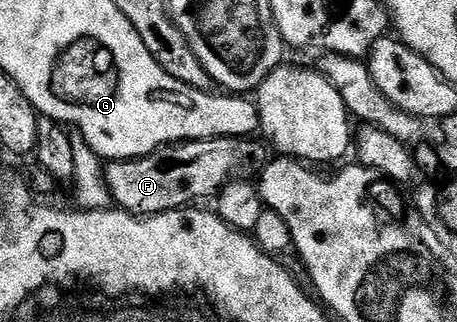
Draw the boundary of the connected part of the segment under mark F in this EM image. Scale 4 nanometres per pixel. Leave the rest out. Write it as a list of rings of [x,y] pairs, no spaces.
[[[220,135],[185,143],[169,142],[144,158],[115,160],[106,167],[107,186],[114,205],[136,216],[150,216],[188,207],[193,200],[214,197],[230,181],[231,172],[245,164],[255,172],[262,171],[269,161],[268,145],[261,138],[243,139]]]

